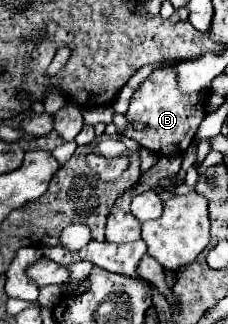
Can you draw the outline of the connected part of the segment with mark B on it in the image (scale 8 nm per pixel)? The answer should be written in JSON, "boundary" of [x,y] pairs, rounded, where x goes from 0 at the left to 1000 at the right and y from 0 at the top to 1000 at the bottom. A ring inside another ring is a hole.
{"boundary":[[[732,207],[732,213],[689,213],[671,219],[583,287],[566,343],[557,343],[557,423],[592,429],[610,448],[645,454],[654,466],[689,478],[803,478],[820,454],[846,435],[846,417],[864,410],[864,392],[908,355],[908,306],[925,281],[882,275],[855,287],[794,287],[785,256],[776,256],[776,219]],[[575,373],[610,373],[636,386],[627,404],[592,404],[575,392]]]}

